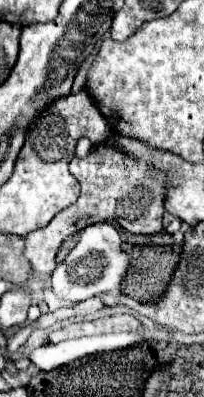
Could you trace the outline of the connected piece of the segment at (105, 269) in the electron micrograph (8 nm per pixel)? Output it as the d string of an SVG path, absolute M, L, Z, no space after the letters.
M94 223L80 231L80 241L66 255L62 263L56 265L52 273L52 289L60 299L66 301L86 301L94 295L108 293L118 289L124 283L124 275L128 273L130 257L122 249L122 237L112 223Z

